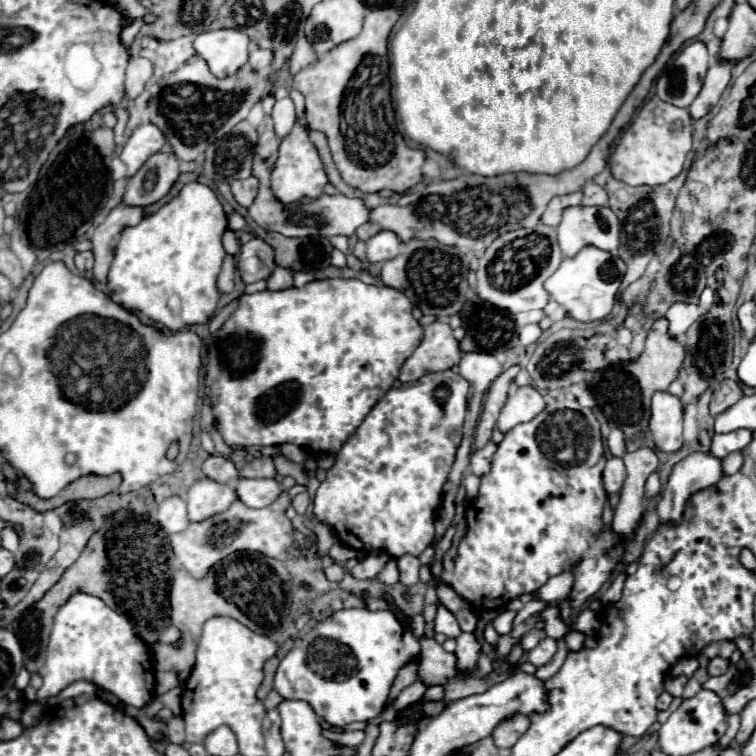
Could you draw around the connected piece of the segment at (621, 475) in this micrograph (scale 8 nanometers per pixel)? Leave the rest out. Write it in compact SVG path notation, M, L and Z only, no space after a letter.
M613 457L607 461L605 465L605 471L603 471L603 485L605 485L605 491L609 497L617 495L623 487L623 479L625 479L625 465L621 459Z

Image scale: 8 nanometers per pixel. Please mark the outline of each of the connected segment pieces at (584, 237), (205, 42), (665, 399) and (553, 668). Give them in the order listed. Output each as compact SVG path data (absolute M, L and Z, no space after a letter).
M567 207L557 227L557 235L559 247L567 257L575 257L587 245L615 253L619 247L621 221L611 209Z
M219 29L219 31L207 31L197 35L193 43L195 51L199 57L203 57L215 77L227 77L233 75L239 67L247 63L247 47L249 47L249 37L239 31L239 29Z
M655 393L649 419L651 439L657 451L679 451L683 447L683 403L671 393Z
M563 641L563 653L557 653L557 655L547 663L547 671L537 671L535 675L537 675L539 679L543 679L543 681L551 679L551 677L561 669L561 665L563 665L563 661L565 661L567 653L569 653L569 647L567 647L567 643Z

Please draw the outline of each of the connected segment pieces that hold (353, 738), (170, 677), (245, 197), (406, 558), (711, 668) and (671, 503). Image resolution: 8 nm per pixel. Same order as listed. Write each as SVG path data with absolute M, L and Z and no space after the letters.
M324 729L322 733L325 738L329 738L331 741L351 747L358 747L365 739L365 731L363 730L349 731L342 734L336 734Z
M173 671L157 673L157 687L155 687L157 695L163 695L163 693L167 693L169 689L173 689L173 687L177 687L177 685L183 685L183 683L179 683L177 673L173 673Z
M253 175L247 177L247 179L231 183L231 193L235 195L235 201L241 207L251 207L251 203L257 197L257 191L259 191L259 179L253 177Z
M403 555L397 559L397 569L399 569L399 583L411 587L419 581L419 559L411 555Z
M715 657L715 659L709 661L707 671L709 671L709 675L719 675L719 673L725 673L725 671L727 671L727 665L729 665L729 659Z
M691 453L681 459L673 467L661 501L657 503L659 523L667 525L667 521L675 521L675 525L679 525L687 499L693 493L715 485L721 477L721 459L711 453Z

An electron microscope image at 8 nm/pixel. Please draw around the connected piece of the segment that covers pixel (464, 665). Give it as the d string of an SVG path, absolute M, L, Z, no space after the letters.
M461 633L457 639L457 669L459 673L475 673L477 671L477 659L481 653L481 645L473 633Z

